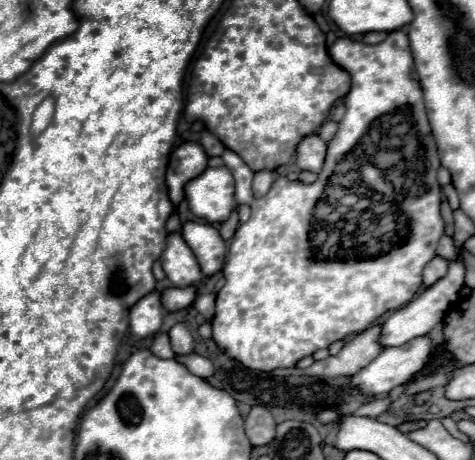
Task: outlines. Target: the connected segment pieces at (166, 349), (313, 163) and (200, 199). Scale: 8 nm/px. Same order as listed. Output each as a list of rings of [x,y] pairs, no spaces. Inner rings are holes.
[[[158,333],[154,337],[154,343],[150,347],[150,351],[160,357],[160,359],[172,359],[174,357],[174,351],[170,347],[170,339],[168,339],[168,333]]]
[[[310,135],[308,139],[302,139],[300,147],[296,149],[296,165],[302,171],[320,173],[326,159],[326,149],[328,145],[318,135]]]
[[[208,167],[186,187],[190,211],[210,223],[224,223],[238,207],[234,199],[234,177],[228,167]]]

